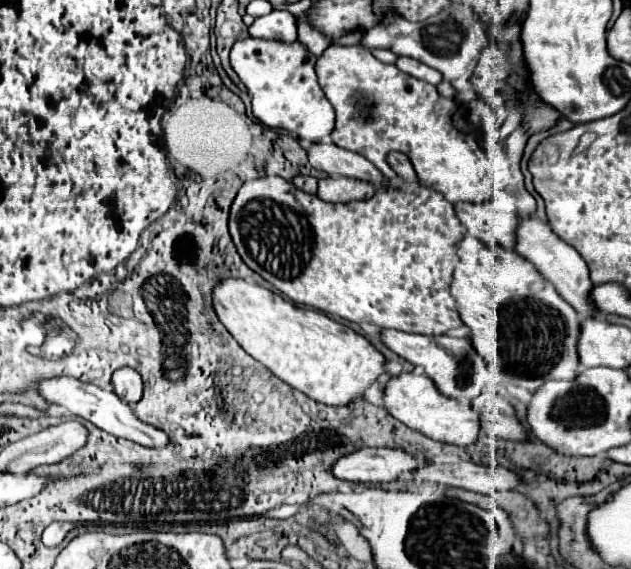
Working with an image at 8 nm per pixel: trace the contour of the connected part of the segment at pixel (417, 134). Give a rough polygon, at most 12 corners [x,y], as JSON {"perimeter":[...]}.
{"perimeter":[[366,48],[316,76],[332,142],[390,180],[386,154],[452,204],[502,190],[456,102]]}

